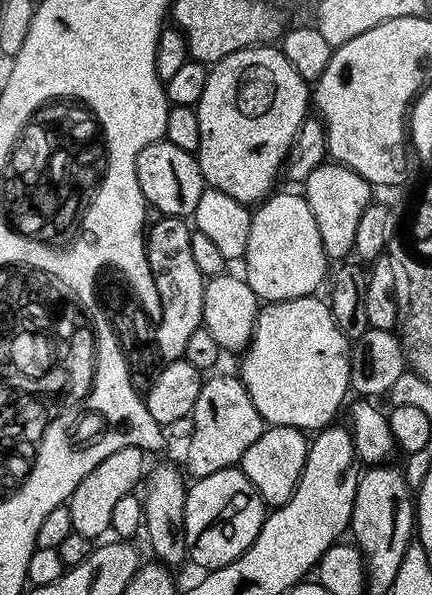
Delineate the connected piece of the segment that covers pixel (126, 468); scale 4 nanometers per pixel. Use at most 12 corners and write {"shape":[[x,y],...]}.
{"shape":[[115,451],[67,502],[74,533],[110,532],[119,499],[142,484],[146,454]]}

